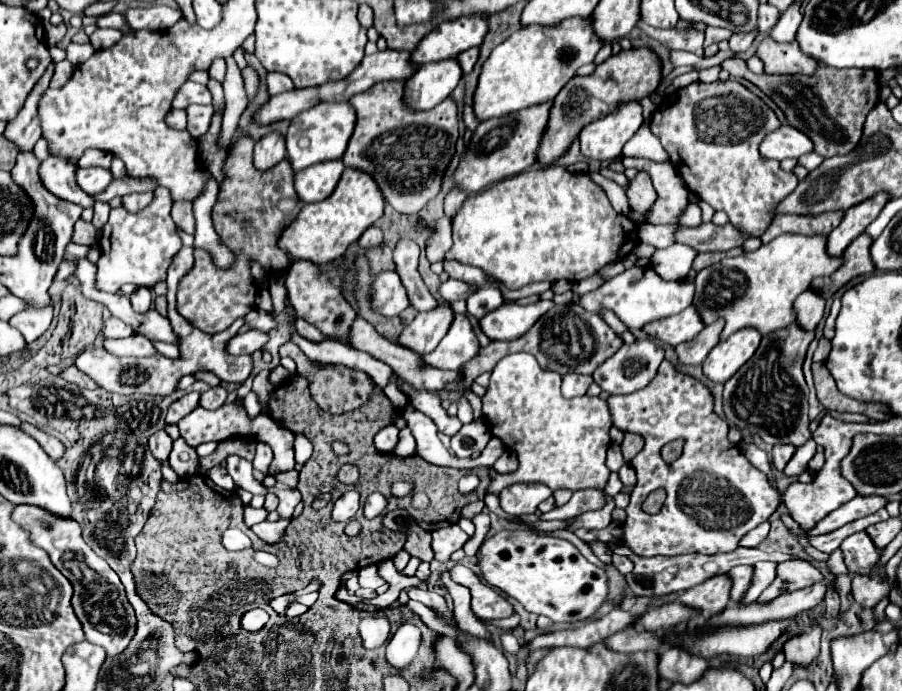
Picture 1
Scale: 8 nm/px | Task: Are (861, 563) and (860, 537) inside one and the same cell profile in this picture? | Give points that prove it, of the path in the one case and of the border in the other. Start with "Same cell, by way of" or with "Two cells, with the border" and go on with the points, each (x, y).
Same cell, by way of (860, 548)

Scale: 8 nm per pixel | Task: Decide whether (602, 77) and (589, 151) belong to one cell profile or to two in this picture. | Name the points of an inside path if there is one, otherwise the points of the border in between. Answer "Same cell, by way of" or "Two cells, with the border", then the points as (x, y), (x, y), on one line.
Two cells, with the border (578, 139), (581, 130), (584, 130), (588, 123), (595, 122), (595, 120), (604, 118), (609, 114), (614, 114), (619, 110), (620, 105), (639, 101)

